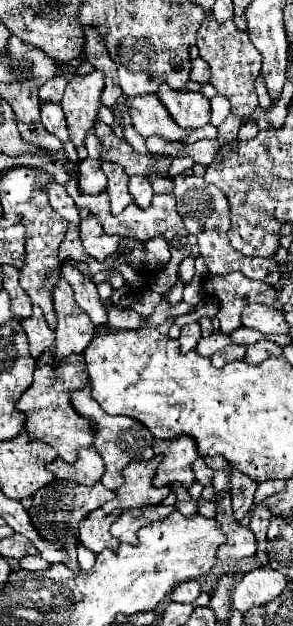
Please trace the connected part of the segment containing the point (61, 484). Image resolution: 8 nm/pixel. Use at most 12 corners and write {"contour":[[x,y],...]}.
{"contour":[[55,478],[33,494],[41,538],[79,572],[79,524],[115,492]]}

